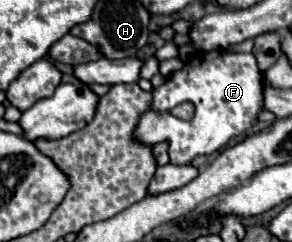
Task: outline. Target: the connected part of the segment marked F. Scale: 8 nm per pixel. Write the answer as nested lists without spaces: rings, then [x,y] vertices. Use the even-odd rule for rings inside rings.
[[[226,50],[196,52],[184,62],[182,70],[170,74],[162,86],[152,88],[150,108],[140,116],[134,128],[134,140],[146,146],[168,142],[170,164],[190,164],[196,156],[218,152],[230,138],[244,134],[258,122],[262,110],[262,72],[252,54]],[[180,102],[192,102],[196,106],[192,120],[172,116],[172,108]]]

